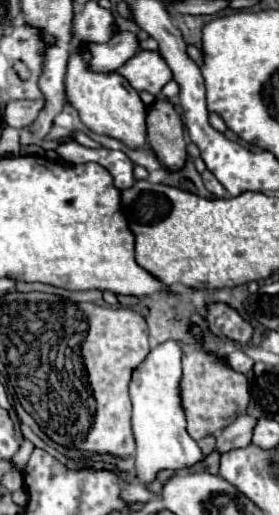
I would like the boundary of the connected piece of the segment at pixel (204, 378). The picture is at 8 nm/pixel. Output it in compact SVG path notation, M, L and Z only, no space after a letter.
M190 350L190 352L184 352L184 358L182 358L180 400L188 422L188 434L194 440L200 440L226 428L246 412L246 406L250 402L248 378L246 374L232 370L218 354L204 352L204 350Z

